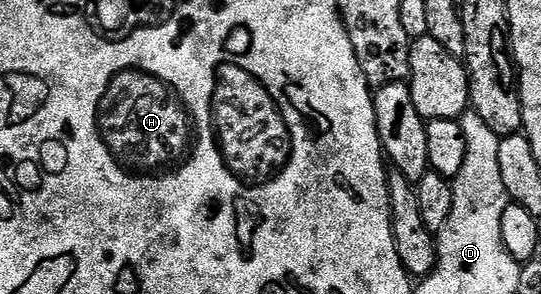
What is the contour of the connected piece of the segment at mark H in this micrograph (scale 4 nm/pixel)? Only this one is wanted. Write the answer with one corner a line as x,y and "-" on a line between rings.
127,65
125,71
115,73
99,103
99,132
116,161
140,175
154,175
168,167
189,163
193,159
193,151
199,149
201,139
199,117
195,117
191,101
179,93
179,85
167,81
167,77
159,77
159,73
151,73
151,69
144,65

